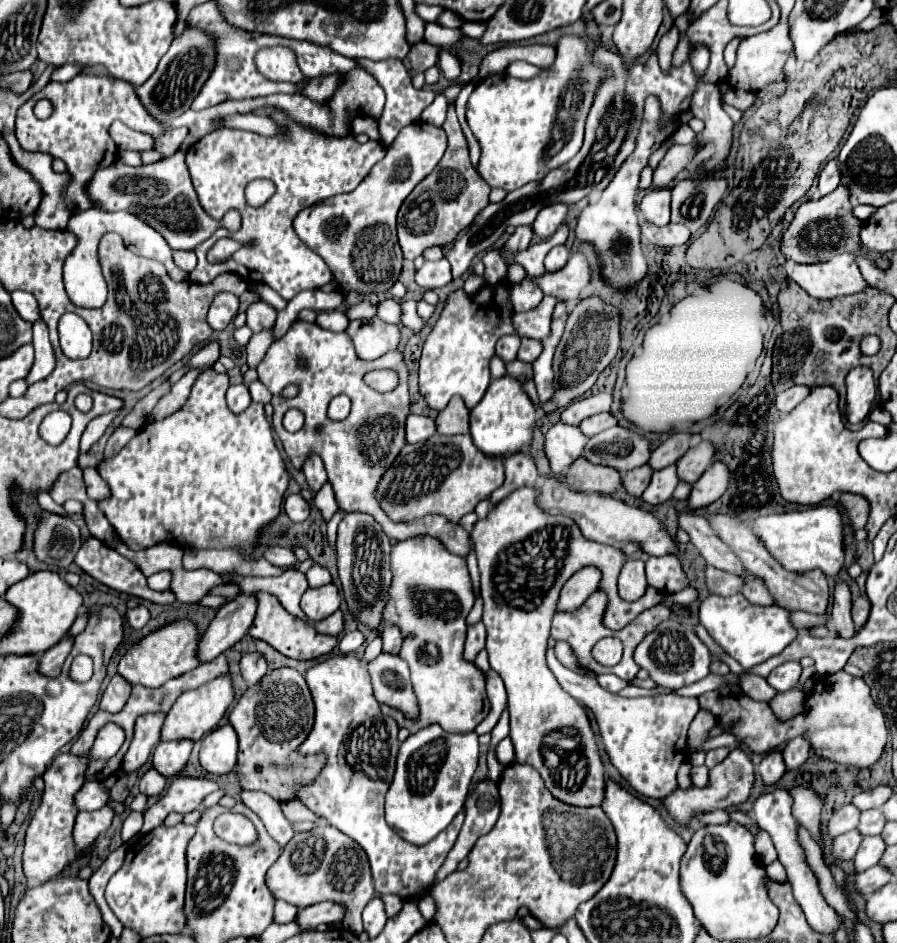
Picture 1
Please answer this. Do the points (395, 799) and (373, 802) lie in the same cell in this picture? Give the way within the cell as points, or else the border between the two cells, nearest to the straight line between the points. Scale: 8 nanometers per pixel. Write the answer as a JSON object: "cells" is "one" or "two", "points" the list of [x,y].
{"cells":"two","points":[[397,760],[392,785],[385,795],[385,819],[388,826],[393,831],[396,831],[397,835],[401,836],[401,839]]}

